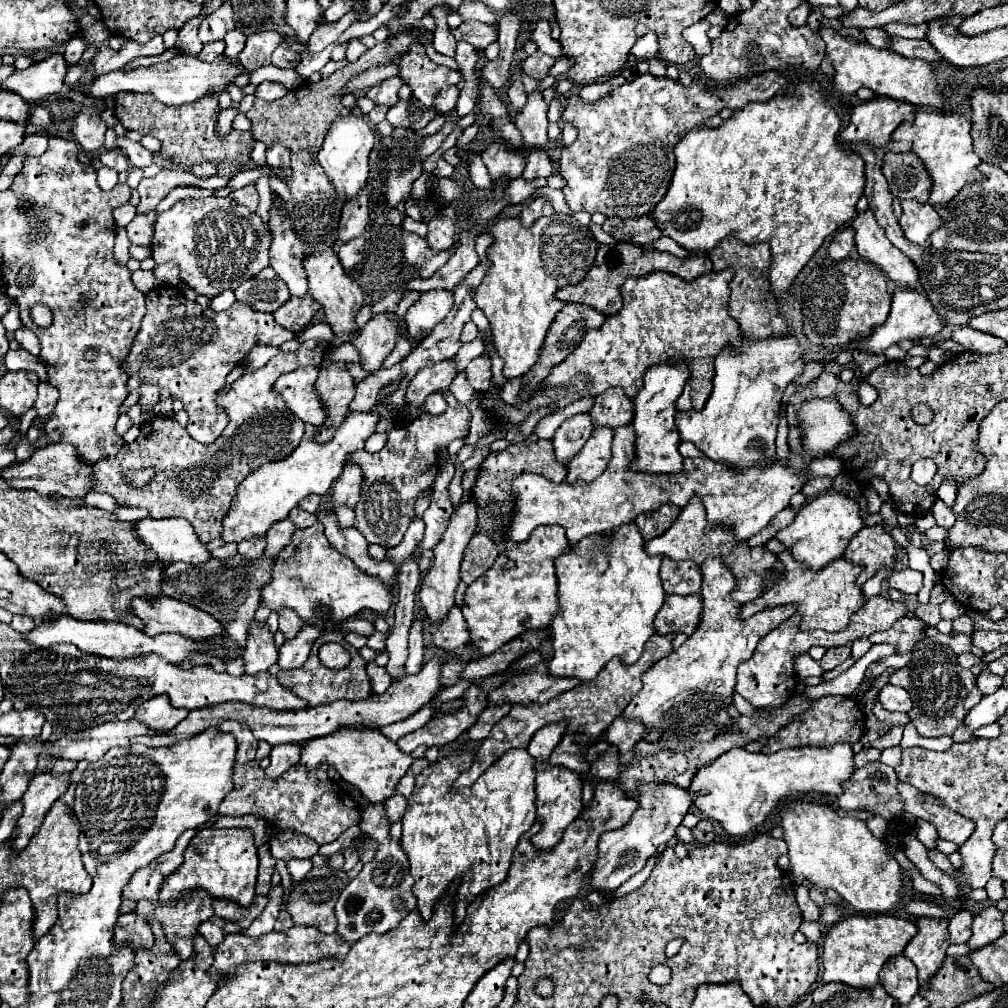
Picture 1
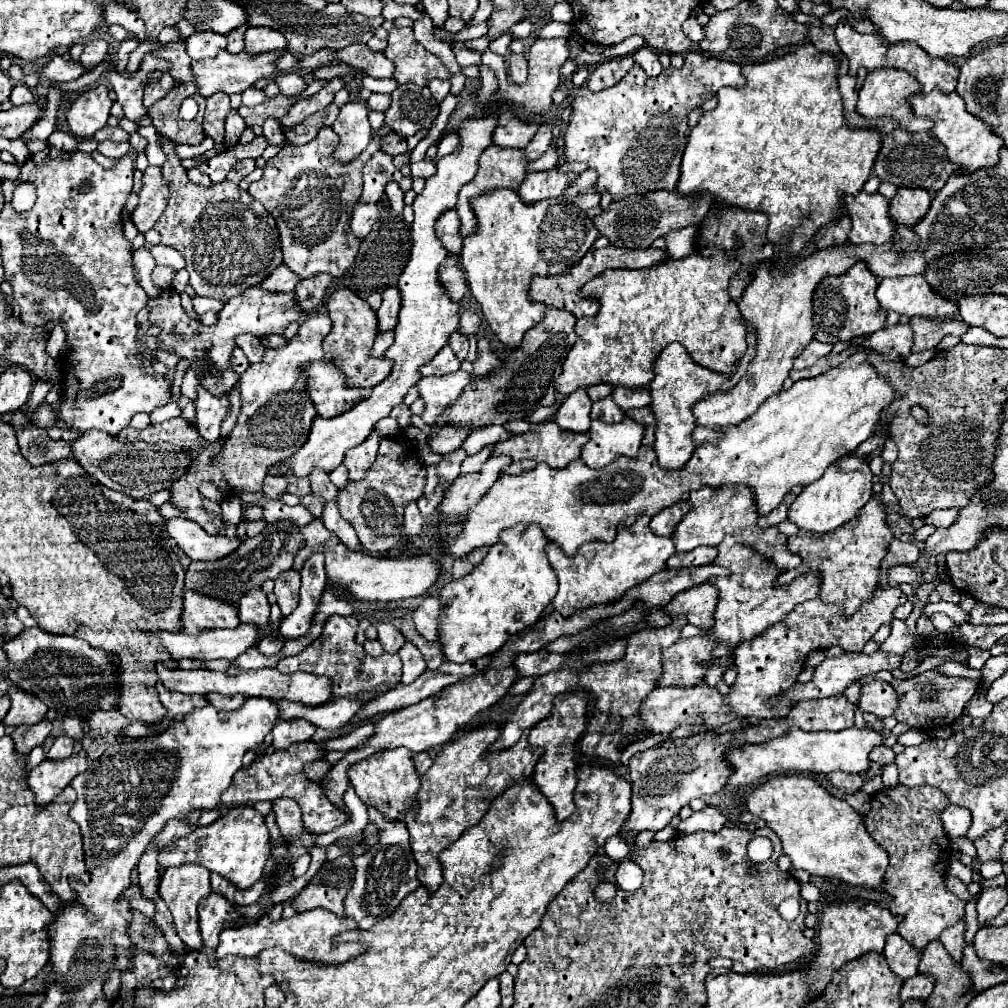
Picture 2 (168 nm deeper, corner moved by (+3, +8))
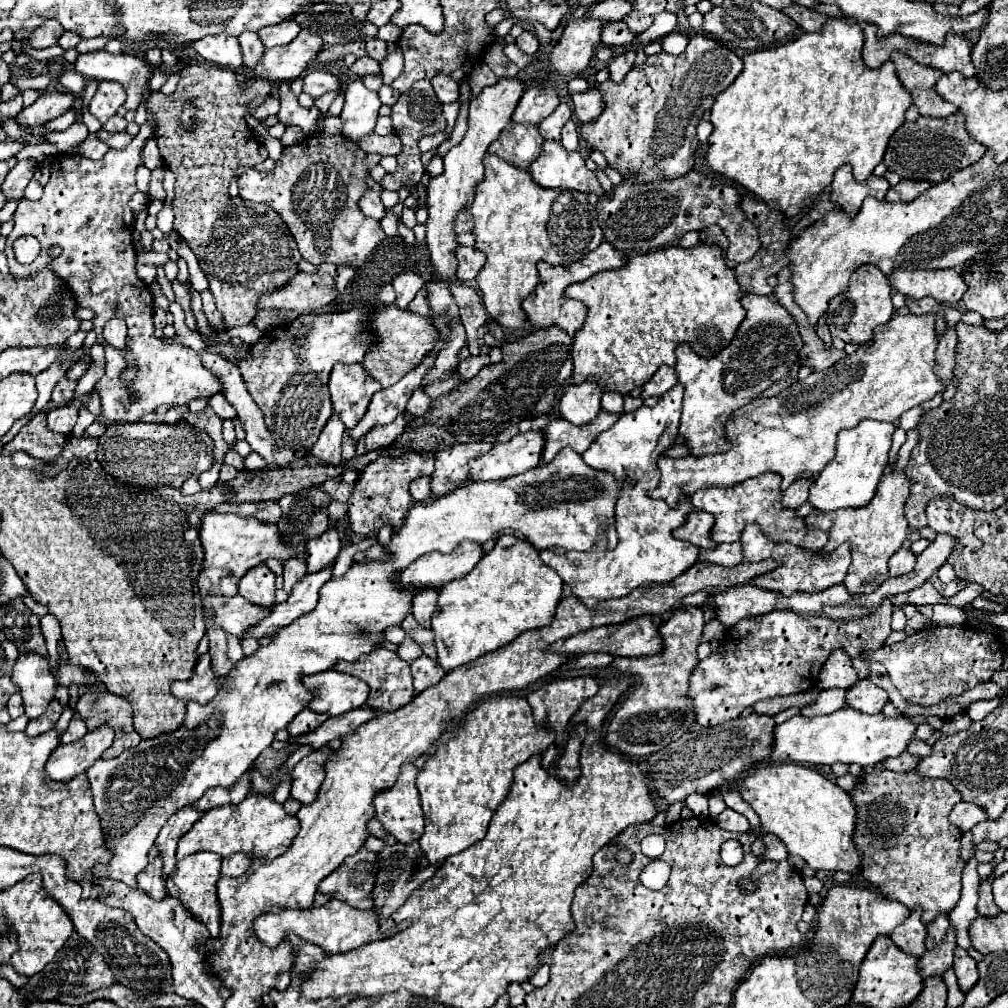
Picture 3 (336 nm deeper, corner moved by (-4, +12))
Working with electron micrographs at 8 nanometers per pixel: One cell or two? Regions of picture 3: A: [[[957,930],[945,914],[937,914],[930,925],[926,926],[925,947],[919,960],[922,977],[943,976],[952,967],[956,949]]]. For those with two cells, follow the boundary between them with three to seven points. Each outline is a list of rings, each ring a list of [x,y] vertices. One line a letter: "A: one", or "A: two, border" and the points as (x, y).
A: two, border (950, 922), (946, 927), (941, 942), (933, 948), (926, 949)

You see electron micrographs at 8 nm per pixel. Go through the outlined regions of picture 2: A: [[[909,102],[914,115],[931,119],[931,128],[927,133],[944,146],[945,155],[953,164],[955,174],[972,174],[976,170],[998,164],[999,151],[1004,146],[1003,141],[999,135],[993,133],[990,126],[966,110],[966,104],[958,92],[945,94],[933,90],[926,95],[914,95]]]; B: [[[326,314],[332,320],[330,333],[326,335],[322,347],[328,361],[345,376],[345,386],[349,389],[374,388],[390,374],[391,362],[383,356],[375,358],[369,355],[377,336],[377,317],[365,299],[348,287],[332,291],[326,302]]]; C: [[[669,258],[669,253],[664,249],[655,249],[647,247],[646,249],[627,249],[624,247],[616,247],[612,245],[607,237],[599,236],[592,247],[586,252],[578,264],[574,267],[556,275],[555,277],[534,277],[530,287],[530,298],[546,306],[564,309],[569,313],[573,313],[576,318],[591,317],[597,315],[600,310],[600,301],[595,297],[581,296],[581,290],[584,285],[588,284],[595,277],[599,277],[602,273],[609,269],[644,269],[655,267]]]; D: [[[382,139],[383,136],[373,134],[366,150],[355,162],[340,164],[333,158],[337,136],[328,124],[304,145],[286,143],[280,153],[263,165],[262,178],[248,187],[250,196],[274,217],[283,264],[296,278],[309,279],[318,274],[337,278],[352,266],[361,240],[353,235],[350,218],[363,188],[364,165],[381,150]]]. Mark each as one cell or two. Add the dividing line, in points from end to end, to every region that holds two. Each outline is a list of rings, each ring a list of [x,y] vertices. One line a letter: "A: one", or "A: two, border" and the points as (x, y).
A: one
B: one
C: one
D: one

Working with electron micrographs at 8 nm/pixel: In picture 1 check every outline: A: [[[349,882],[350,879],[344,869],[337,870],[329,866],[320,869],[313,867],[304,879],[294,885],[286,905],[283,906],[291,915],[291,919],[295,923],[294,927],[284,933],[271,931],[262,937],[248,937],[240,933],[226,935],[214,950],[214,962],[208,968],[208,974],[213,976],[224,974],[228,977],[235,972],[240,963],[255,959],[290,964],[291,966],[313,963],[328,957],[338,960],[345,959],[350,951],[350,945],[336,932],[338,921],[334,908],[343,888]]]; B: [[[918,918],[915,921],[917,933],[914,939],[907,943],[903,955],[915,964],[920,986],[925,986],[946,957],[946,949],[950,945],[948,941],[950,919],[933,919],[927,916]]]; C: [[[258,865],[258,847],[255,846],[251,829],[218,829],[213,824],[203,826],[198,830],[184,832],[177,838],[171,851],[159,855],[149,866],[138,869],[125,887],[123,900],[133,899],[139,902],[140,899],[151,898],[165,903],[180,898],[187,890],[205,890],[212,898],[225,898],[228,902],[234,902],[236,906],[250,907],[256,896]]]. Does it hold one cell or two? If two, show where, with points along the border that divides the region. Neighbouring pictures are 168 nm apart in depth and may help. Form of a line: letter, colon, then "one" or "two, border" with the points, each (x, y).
A: two, border (294, 925), (314, 926), (323, 933), (335, 932)
B: one
C: two, border (196, 830), (187, 841), (181, 864), (160, 884), (158, 899)

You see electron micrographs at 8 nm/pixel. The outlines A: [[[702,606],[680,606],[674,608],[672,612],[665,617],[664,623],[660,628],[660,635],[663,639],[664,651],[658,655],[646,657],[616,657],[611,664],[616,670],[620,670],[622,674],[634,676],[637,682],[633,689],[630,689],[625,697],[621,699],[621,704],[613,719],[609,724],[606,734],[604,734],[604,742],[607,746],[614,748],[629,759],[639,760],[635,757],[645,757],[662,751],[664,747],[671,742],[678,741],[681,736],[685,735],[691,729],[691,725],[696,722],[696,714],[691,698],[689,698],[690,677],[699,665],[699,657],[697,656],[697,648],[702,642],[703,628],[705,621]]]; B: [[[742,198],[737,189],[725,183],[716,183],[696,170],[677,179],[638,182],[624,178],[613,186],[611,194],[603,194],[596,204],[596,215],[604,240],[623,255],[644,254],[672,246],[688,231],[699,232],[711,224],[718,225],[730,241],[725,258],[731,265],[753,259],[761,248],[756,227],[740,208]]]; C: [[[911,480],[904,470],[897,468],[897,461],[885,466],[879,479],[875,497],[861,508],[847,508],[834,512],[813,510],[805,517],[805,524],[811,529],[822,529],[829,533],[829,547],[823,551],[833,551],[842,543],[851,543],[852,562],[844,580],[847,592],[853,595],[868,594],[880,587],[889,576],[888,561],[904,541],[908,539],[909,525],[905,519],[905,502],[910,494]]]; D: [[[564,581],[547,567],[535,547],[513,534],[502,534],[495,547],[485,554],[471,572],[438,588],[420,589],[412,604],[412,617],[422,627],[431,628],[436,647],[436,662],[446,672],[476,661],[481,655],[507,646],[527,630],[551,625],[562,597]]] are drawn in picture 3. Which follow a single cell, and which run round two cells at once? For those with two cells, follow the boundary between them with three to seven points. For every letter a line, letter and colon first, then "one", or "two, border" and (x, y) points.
A: one
B: one
C: one
D: two, border (439, 589), (437, 591), (436, 607), (430, 617), (430, 627)

